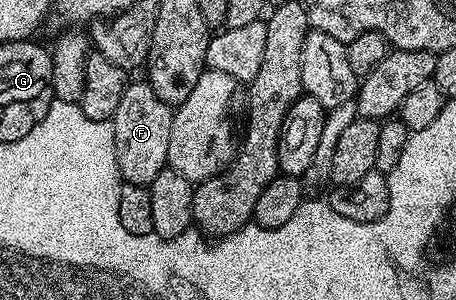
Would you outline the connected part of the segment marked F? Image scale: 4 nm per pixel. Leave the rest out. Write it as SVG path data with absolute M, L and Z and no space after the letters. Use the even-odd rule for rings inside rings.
M132 80L128 84L113 118L119 175L126 184L149 187L160 171L167 168L172 116L172 106L165 104L146 80Z

